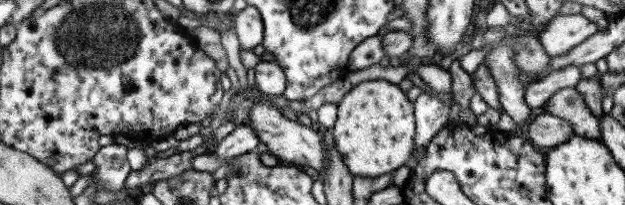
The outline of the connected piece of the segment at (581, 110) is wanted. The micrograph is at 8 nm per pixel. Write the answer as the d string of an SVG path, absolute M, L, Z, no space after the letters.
M575 87L563 88L551 96L541 112L547 112L557 118L567 120L574 135L601 140L601 126L597 115L590 111L583 96Z

